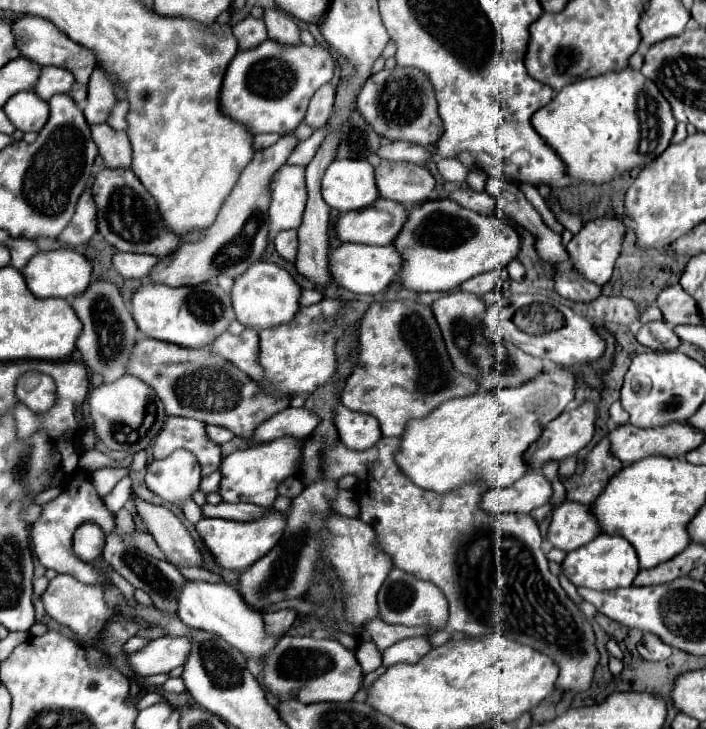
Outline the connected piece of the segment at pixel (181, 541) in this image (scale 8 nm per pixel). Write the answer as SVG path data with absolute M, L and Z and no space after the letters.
M132 496L136 514L144 522L148 534L154 536L156 544L164 550L164 554L180 564L186 566L202 566L202 556L188 534L186 526L164 506L154 506L140 496Z

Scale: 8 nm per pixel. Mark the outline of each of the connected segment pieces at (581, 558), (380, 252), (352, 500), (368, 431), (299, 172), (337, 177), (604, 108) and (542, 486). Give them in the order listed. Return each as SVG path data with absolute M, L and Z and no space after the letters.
M598 534L592 542L568 552L566 560L562 562L562 570L574 586L586 586L592 590L616 590L632 586L636 574L640 572L640 566L636 550L628 544L626 538L620 538L616 534Z
M342 244L330 254L328 260L330 260L330 268L332 268L336 282L354 294L378 294L386 290L394 282L398 270L402 268L402 256L398 254L394 244L390 246Z
M338 490L338 498L336 498L336 512L340 516L350 516L350 518L358 518L358 502L352 490Z
M342 404L336 406L334 422L336 422L336 428L340 428L340 440L342 440L342 444L346 448L350 448L350 450L372 448L382 438L378 420L374 416L348 410Z
M284 164L270 182L270 234L298 228L306 208L304 168Z
M334 160L322 178L322 198L342 214L372 206L380 198L372 164L368 160Z
M624 68L620 72L610 72L564 86L564 90L560 90L548 106L540 108L532 116L532 126L538 130L540 138L560 156L566 166L566 176L572 184L602 186L614 178L622 178L634 168L650 164L656 156L660 156L672 140L676 120L668 100L660 94L654 82L632 68Z
M528 472L504 490L488 490L480 502L480 508L492 516L508 512L528 514L530 510L544 506L550 494L552 486L542 472Z

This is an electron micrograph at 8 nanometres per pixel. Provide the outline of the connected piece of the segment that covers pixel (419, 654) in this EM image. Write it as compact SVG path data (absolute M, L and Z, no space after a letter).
M414 636L414 638L404 638L396 644L392 644L390 648L386 648L382 652L382 664L388 668L392 664L398 664L398 662L408 662L408 664L414 664L418 662L420 658L424 658L428 652L430 652L430 642L428 642L428 636Z

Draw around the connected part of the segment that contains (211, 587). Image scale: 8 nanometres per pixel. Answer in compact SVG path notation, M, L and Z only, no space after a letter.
M186 580L184 590L180 590L178 598L178 616L184 624L218 634L228 644L238 648L244 656L260 660L276 646L276 638L268 638L264 632L262 614L246 606L236 588L226 582L202 582L202 580Z

